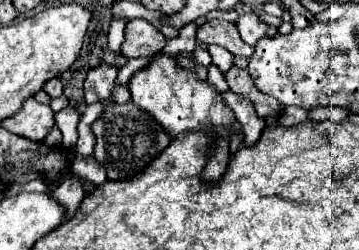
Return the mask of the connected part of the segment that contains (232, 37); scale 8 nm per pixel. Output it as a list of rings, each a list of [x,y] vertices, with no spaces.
[[[212,19],[208,23],[204,23],[198,29],[198,41],[206,43],[206,45],[220,45],[224,49],[228,49],[232,55],[242,55],[242,57],[252,57],[252,47],[246,45],[236,29],[236,23],[224,21],[224,19]]]

